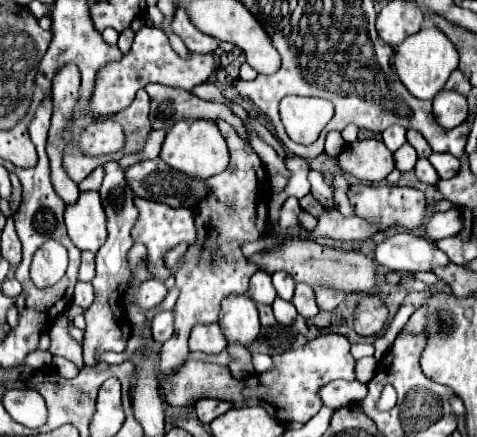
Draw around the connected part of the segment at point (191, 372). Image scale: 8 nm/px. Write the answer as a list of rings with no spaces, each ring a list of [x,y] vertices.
[[[321,335],[307,345],[287,351],[281,355],[275,355],[275,367],[267,373],[253,375],[249,379],[235,379],[227,367],[213,365],[213,363],[201,363],[201,361],[187,361],[187,365],[181,365],[175,373],[169,377],[159,379],[159,393],[163,402],[170,406],[185,407],[193,397],[197,395],[209,395],[215,399],[231,401],[235,407],[245,407],[245,405],[261,405],[261,399],[271,403],[273,417],[277,421],[309,421],[319,409],[321,409],[321,399],[317,391],[327,385],[333,379],[345,379],[353,381],[355,379],[355,359],[349,353],[351,343],[343,335]]]

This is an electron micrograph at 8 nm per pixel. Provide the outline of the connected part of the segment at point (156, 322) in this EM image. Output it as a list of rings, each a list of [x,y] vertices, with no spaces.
[[[161,311],[151,321],[151,327],[153,327],[153,341],[157,345],[165,343],[173,335],[173,313],[171,311]]]

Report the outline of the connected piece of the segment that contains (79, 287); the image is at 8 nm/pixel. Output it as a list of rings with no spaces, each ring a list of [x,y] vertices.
[[[79,281],[79,283],[75,285],[73,303],[81,305],[83,309],[87,309],[87,307],[93,303],[93,285],[91,285],[91,283],[83,283],[83,281]]]

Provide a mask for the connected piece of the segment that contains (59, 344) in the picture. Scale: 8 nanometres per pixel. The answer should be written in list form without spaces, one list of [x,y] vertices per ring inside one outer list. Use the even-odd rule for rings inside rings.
[[[59,315],[51,329],[49,329],[49,335],[51,335],[51,353],[53,355],[61,355],[65,359],[69,359],[77,371],[83,369],[83,355],[81,355],[81,345],[69,335],[69,319],[67,315]]]

